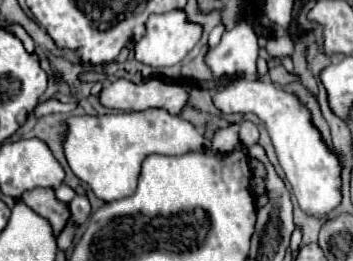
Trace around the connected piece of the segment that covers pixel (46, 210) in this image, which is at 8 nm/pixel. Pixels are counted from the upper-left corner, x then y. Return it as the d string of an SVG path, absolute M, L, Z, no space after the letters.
M33 188L27 190L21 200L39 216L43 216L45 220L49 220L51 228L55 228L55 236L59 236L59 232L67 226L69 222L69 204L59 202L55 198L55 190L53 188Z

